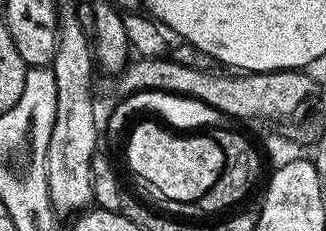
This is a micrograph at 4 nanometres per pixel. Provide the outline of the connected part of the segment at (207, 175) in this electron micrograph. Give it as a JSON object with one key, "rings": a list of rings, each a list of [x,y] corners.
{"rings":[[[162,123],[137,124],[130,129],[125,140],[128,166],[145,183],[152,184],[165,199],[194,205],[205,194],[205,190],[209,190],[209,186],[217,182],[221,174],[221,146],[217,146],[217,142],[209,134],[180,134]]]}

